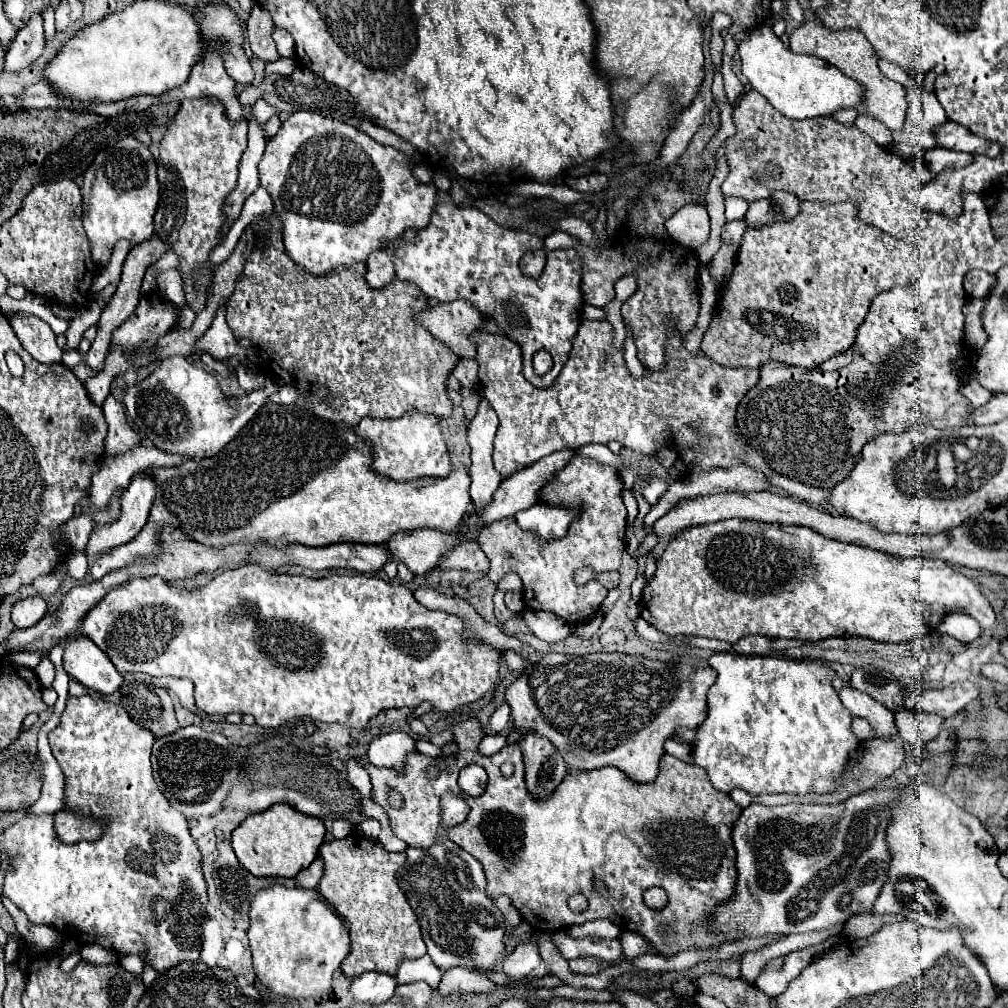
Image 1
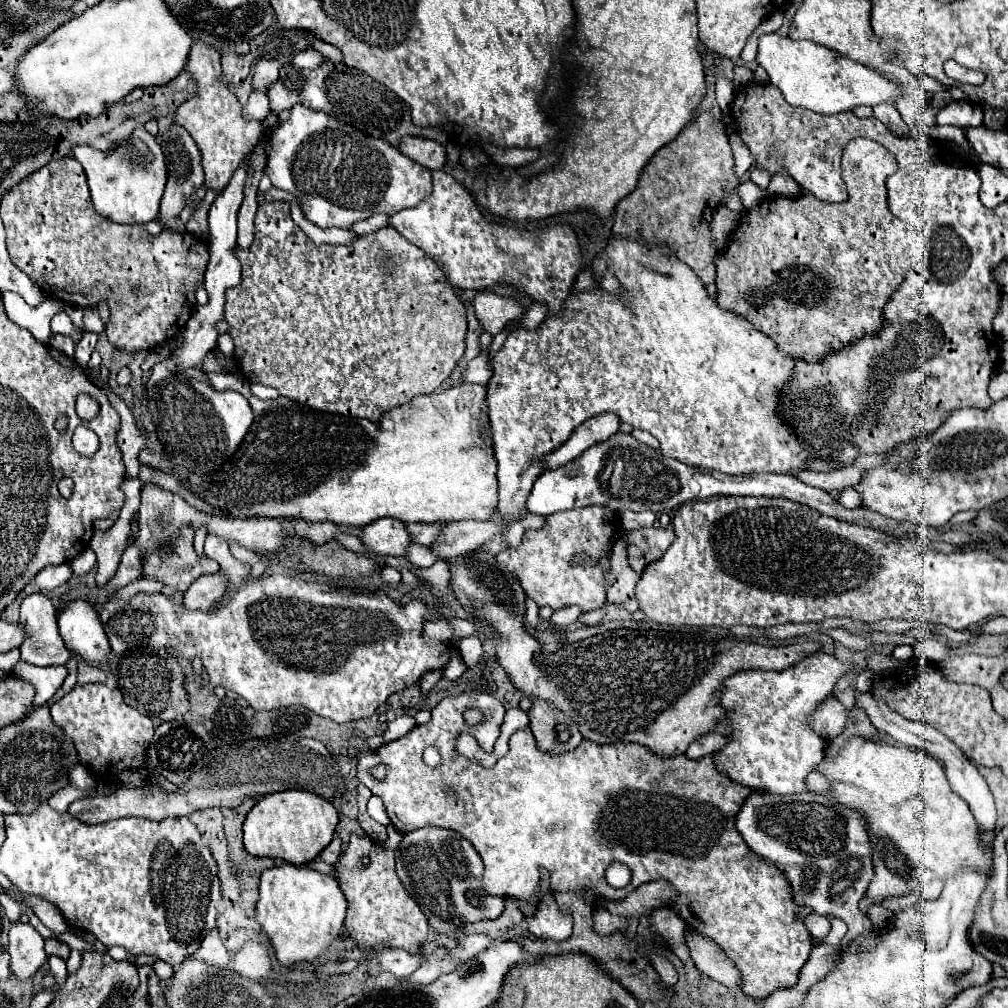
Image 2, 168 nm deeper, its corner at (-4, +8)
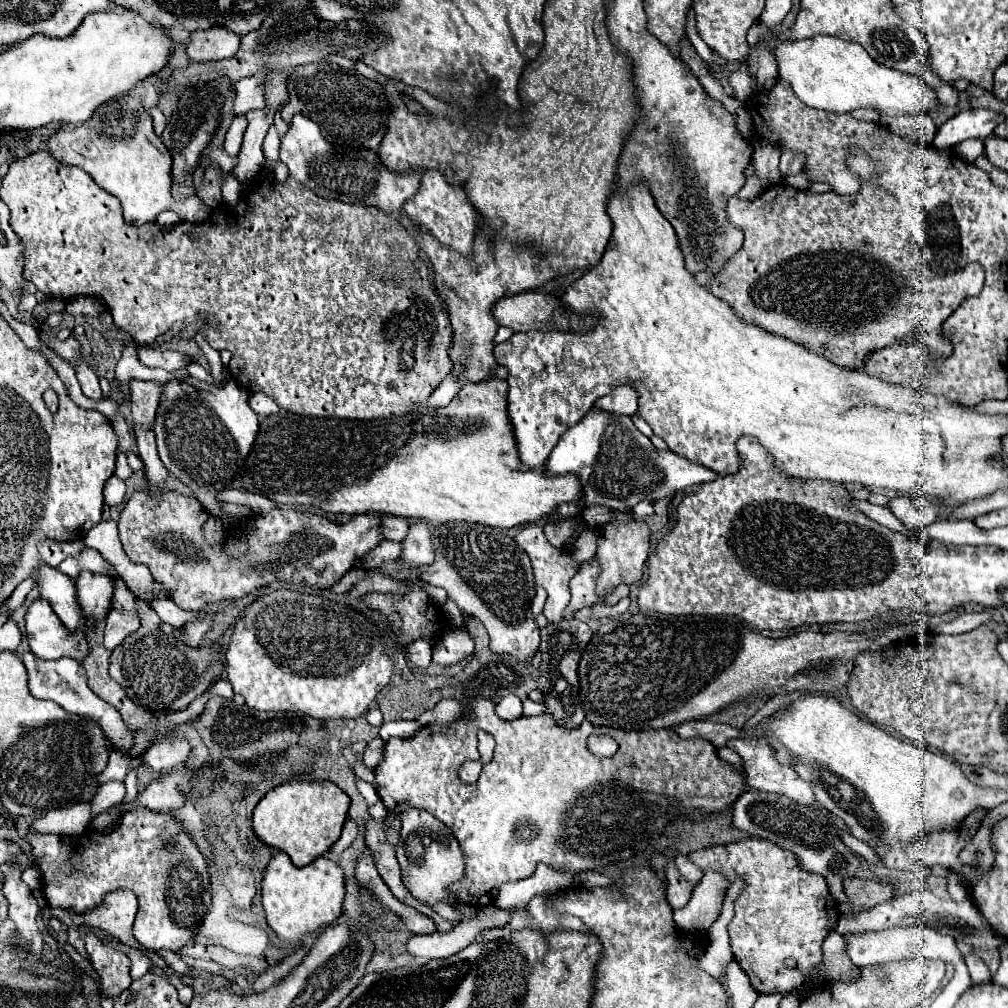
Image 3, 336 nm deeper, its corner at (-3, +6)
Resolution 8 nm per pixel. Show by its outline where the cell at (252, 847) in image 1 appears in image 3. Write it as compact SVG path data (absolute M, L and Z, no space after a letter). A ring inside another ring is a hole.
M288 782L270 790L258 802L252 816L252 830L266 846L282 850L298 868L302 868L326 854L338 840L348 806L350 798L332 782Z

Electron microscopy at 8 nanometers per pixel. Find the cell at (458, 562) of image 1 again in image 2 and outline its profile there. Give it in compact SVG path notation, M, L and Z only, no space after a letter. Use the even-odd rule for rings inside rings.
M413 544L413 546L409 546L405 556L407 556L407 560L409 560L411 564L415 564L415 566L421 566L421 568L429 568L429 566L433 566L433 564L439 560L435 554L431 554L431 550L429 550L429 548L425 548L425 546L419 546L419 544Z

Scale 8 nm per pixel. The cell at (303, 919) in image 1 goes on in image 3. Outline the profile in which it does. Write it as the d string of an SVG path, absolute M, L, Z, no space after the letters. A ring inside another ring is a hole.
M278 852L266 866L262 878L262 906L268 926L282 942L302 944L308 934L320 932L326 924L334 924L342 914L344 874L330 858L316 858L304 868L296 868L284 852Z

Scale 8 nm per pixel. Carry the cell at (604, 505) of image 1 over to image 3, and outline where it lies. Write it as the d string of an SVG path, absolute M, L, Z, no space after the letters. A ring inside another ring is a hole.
M530 524L526 528L522 528L518 534L516 534L516 544L530 556L532 560L532 568L534 568L534 584L536 586L542 586L546 592L548 592L548 600L546 600L546 606L544 606L544 616L548 622L560 622L564 618L564 610L568 608L568 602L570 602L570 594L568 594L568 582L570 578L578 572L580 564L576 560L572 560L570 552L568 550L560 550L560 548L554 548L542 526L536 526L536 524Z

